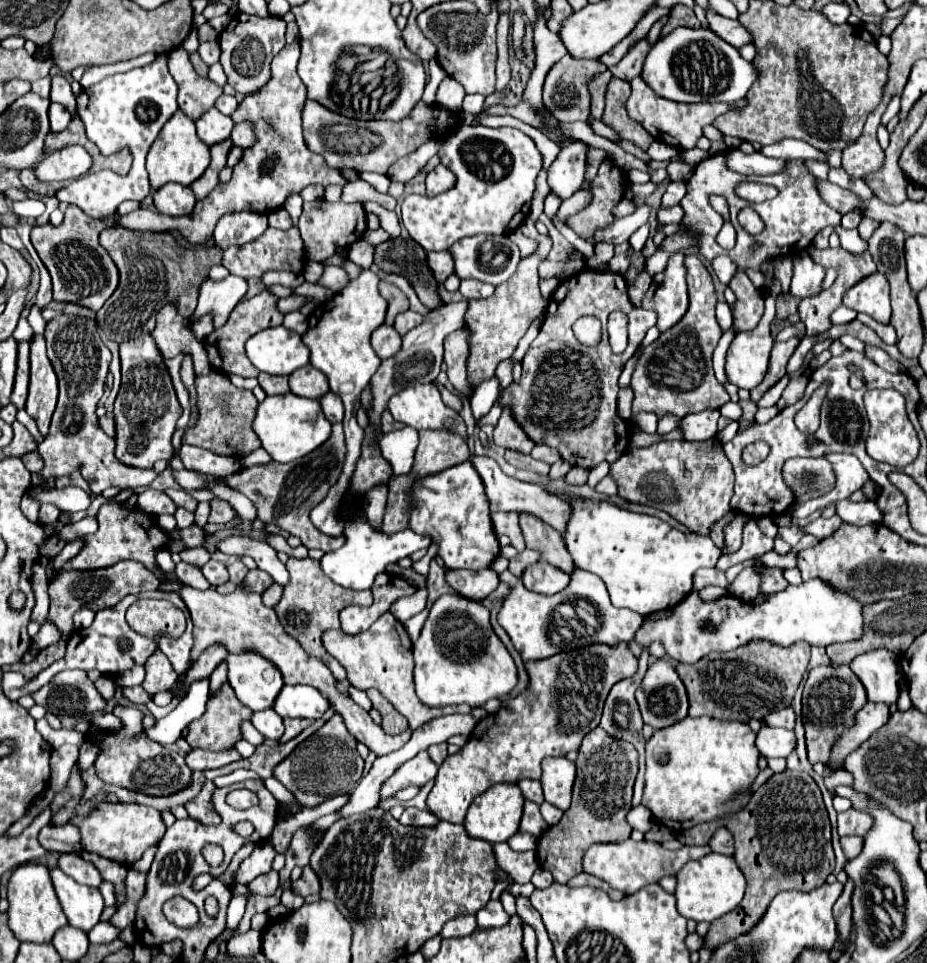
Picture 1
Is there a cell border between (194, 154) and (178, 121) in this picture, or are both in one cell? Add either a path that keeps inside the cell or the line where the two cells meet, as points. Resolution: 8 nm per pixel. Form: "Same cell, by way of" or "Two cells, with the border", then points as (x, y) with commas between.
Same cell, by way of (190, 137)

